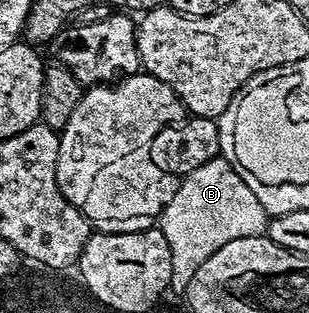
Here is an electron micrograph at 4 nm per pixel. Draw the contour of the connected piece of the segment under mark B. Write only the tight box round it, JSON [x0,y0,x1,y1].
[158,156,269,294]

